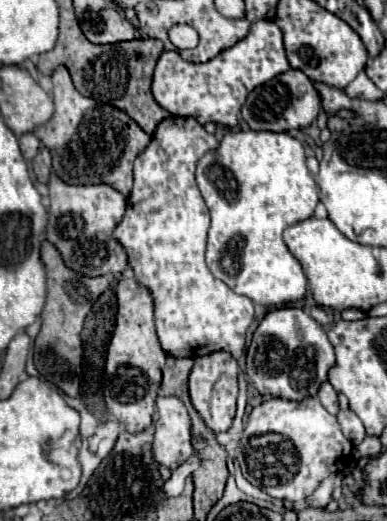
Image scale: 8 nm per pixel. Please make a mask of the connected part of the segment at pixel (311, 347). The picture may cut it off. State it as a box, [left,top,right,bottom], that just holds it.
[245,306,335,400]

